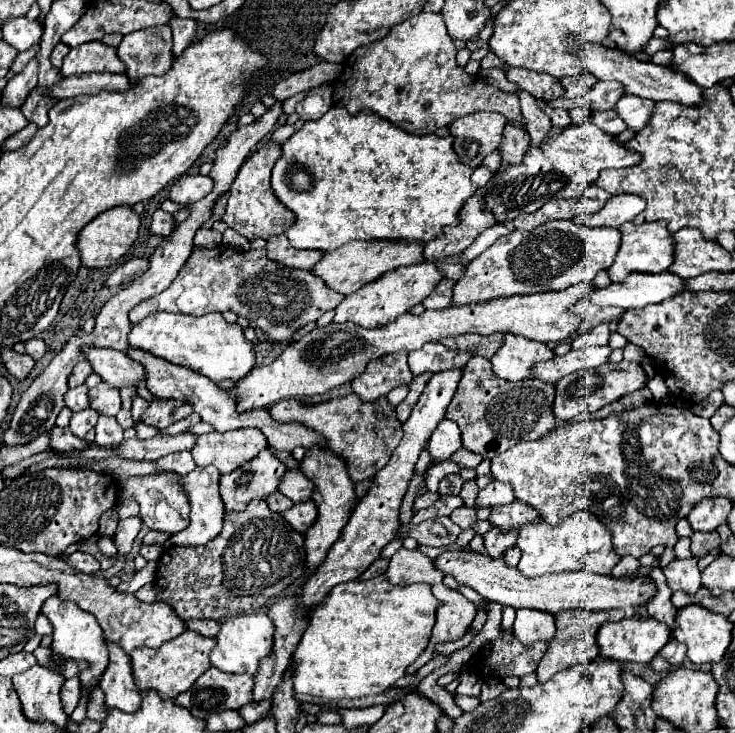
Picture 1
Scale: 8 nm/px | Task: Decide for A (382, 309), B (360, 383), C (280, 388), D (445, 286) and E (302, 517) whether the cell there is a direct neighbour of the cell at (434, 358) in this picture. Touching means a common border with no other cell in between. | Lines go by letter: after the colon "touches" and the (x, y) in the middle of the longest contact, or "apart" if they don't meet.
A: apart
B: touches (408, 365)
C: touches (429, 342)
D: apart
E: apart

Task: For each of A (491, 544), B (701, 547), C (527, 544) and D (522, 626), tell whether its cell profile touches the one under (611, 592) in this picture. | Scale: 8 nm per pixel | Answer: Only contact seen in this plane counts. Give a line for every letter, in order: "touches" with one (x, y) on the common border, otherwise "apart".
A: touches (493, 556)
B: apart
C: touches (561, 572)
D: touches (536, 609)

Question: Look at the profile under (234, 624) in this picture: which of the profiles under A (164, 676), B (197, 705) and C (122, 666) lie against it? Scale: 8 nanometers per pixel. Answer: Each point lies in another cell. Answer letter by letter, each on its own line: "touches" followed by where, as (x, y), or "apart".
A: touches (212, 650)
B: touches (231, 672)
C: apart

